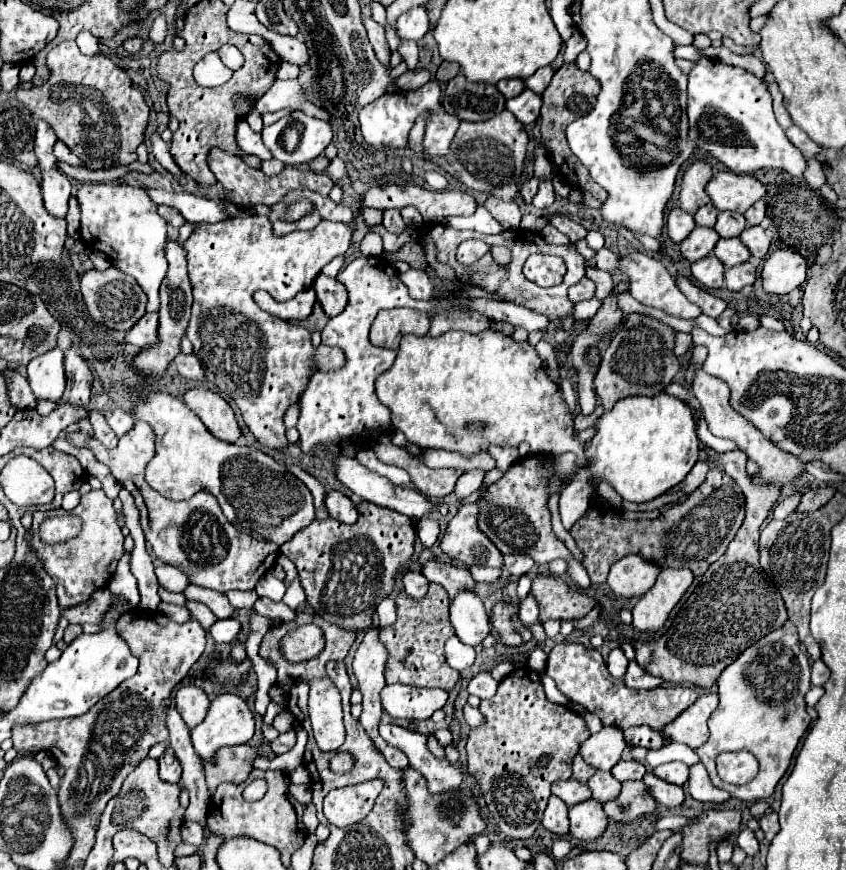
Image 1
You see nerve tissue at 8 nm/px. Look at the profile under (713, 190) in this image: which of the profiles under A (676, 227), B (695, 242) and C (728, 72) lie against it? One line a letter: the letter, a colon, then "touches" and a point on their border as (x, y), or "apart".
A: apart
B: apart
C: touches (737, 172)

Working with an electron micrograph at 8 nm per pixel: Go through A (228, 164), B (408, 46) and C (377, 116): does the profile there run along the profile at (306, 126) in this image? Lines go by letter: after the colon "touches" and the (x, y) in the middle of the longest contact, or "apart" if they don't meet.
A: touches (293, 166)
B: apart
C: apart

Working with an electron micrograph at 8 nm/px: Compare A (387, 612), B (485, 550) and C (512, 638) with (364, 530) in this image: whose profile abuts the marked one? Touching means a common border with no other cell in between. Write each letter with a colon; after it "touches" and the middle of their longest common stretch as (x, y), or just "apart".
A: touches (380, 602)
B: apart
C: apart

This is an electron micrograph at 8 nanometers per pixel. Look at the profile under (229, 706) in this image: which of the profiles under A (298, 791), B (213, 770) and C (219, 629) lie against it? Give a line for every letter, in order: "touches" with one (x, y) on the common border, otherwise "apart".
A: apart
B: touches (223, 747)
C: apart

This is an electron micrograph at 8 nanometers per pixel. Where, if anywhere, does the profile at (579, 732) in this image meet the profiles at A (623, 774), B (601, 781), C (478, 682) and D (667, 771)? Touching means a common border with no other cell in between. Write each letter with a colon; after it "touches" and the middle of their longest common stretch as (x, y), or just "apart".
A: apart
B: apart
C: touches (493, 694)
D: apart

